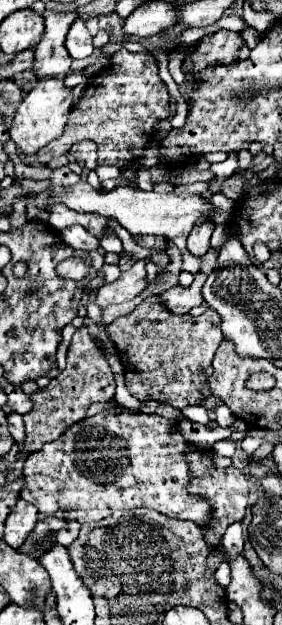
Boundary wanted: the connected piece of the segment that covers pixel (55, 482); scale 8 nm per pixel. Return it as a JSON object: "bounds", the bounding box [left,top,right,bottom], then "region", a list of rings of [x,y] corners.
{"bounds":[20,411,214,531],"region":[[[100,411],[74,423],[60,439],[44,443],[40,451],[26,457],[26,487],[20,497],[40,513],[64,521],[92,523],[116,511],[148,507],[166,517],[190,519],[208,531],[214,519],[210,499],[188,491],[190,467],[186,455],[190,449],[192,445],[184,441],[174,419],[130,411],[118,415]]]}

